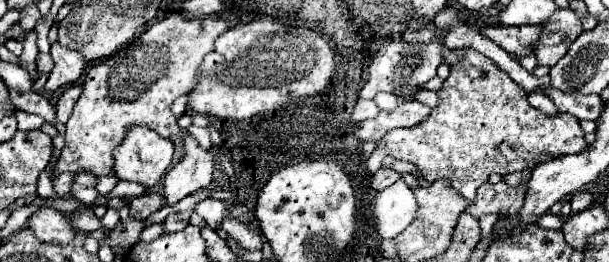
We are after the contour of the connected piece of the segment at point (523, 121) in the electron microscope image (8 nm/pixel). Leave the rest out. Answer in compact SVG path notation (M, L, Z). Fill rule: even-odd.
M468 46L458 52L462 54L460 62L456 62L454 52L448 48L444 50L444 64L452 64L450 76L438 90L440 104L432 110L430 118L414 128L392 130L382 138L390 156L420 166L426 180L434 182L438 178L450 178L452 186L471 204L475 201L478 186L488 182L492 172L522 172L534 168L536 160L544 154L580 154L590 148L578 118L566 112L548 116L542 110L532 108L524 88L490 58Z

